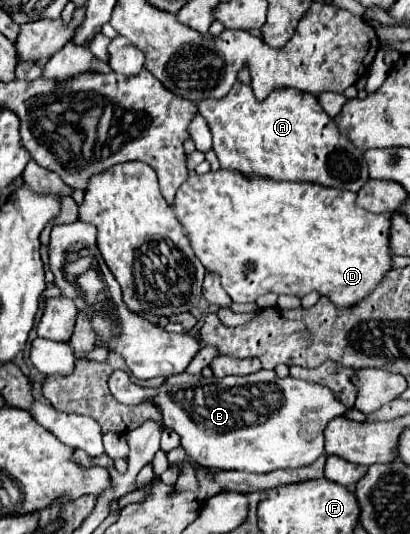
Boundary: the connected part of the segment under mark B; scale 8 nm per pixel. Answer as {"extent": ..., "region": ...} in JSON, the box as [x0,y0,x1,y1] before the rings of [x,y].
{"extent":[109,370,347,472],"region":[[[115,370],[109,376],[109,390],[125,406],[137,406],[141,402],[155,404],[167,428],[179,434],[181,446],[195,464],[211,470],[241,470],[241,472],[271,472],[279,468],[303,468],[315,462],[323,454],[323,430],[325,426],[347,412],[347,406],[339,402],[333,392],[321,384],[295,380],[291,376],[279,378],[275,370],[261,370],[249,376],[225,376],[203,378],[187,372],[169,376],[159,388],[141,388],[133,384],[123,370]]]}

